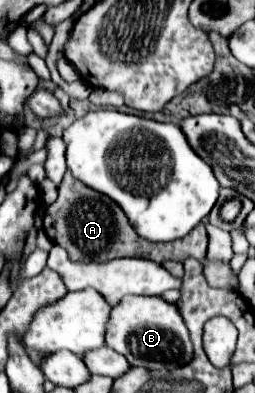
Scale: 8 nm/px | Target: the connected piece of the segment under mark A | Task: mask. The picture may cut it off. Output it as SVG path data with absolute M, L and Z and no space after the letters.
M71 171L65 173L65 177L59 185L57 201L51 203L45 209L43 229L55 245L61 245L69 253L69 259L79 261L79 263L91 263L91 261L105 263L105 261L111 261L111 259L117 259L117 257L147 257L155 263L165 263L165 261L183 263L185 259L195 257L205 265L207 281L213 287L227 287L227 289L233 289L233 291L237 289L237 279L233 277L233 271L231 271L229 265L225 265L225 263L223 265L221 263L207 263L207 259L205 259L207 231L205 231L203 223L199 223L199 227L195 227L195 231L191 231L183 239L177 239L175 243L149 243L149 241L141 239L135 233L135 229L127 221L123 209L113 199L109 199L107 195L97 193L95 189L87 187L85 183L75 179L71 175Z

